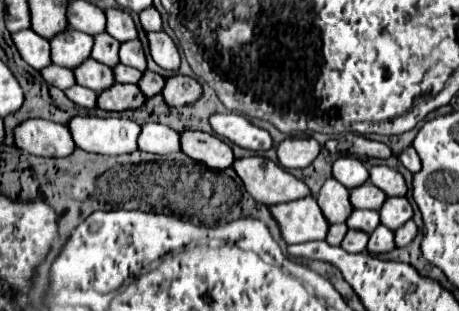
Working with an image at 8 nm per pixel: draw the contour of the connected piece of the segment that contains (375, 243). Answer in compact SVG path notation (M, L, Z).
M378 226L372 234L370 234L370 242L368 242L368 252L370 254L384 254L396 248L394 242L394 232L388 230L386 226Z

